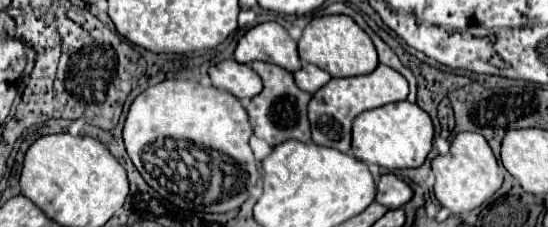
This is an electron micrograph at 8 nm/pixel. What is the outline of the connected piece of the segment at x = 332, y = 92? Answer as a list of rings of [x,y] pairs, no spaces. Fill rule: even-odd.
[[[378,65],[372,73],[360,77],[346,77],[346,79],[330,79],[324,87],[320,87],[310,103],[308,103],[308,121],[312,127],[312,141],[316,145],[332,147],[338,151],[350,151],[350,127],[358,113],[376,109],[388,103],[404,101],[408,97],[408,81],[400,77],[392,67]]]

